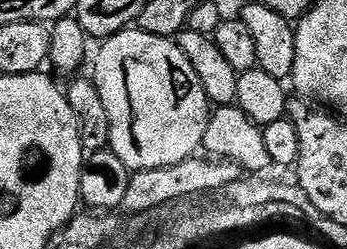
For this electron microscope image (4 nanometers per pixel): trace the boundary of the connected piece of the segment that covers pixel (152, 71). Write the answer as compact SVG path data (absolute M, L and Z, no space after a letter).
M129 27L107 38L101 45L104 46L96 57L94 80L110 119L108 145L111 153L118 155L118 159L122 159L130 171L174 167L174 163L182 163L187 157L197 156L204 144L210 102L206 91L202 91L202 83L194 67L190 67L190 59L182 55L175 40L150 35L139 27Z

